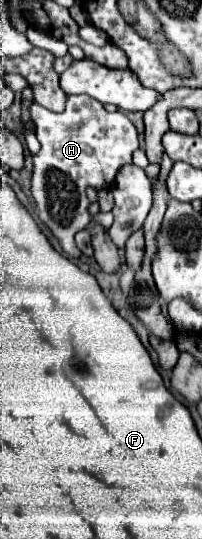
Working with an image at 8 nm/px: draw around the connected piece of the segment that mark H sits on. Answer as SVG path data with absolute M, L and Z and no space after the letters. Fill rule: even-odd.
M84 94L68 96L65 110L60 114L38 106L34 100L29 111L36 126L36 138L42 146L40 152L32 156L34 172L30 188L38 216L60 240L62 250L72 258L80 258L82 252L74 244L74 234L84 230L92 220L86 188L110 188L116 172L132 162L132 152L138 148L136 128L124 112L108 112L98 100Z

